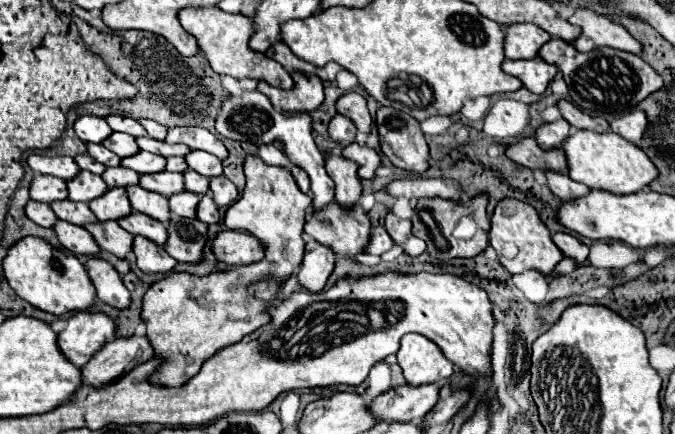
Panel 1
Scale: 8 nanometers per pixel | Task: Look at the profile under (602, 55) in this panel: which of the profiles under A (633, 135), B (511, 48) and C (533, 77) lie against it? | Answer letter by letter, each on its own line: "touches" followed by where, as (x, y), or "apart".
A: touches (625, 112)
B: touches (541, 47)
C: touches (549, 63)

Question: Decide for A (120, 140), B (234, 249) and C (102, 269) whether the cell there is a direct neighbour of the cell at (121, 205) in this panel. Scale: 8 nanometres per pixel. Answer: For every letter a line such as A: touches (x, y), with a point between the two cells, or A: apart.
A: apart
B: apart
C: apart

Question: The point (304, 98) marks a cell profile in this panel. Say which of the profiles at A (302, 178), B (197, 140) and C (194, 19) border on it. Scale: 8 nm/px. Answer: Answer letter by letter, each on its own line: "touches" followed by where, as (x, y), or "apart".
A: apart
B: apart
C: touches (280, 87)

